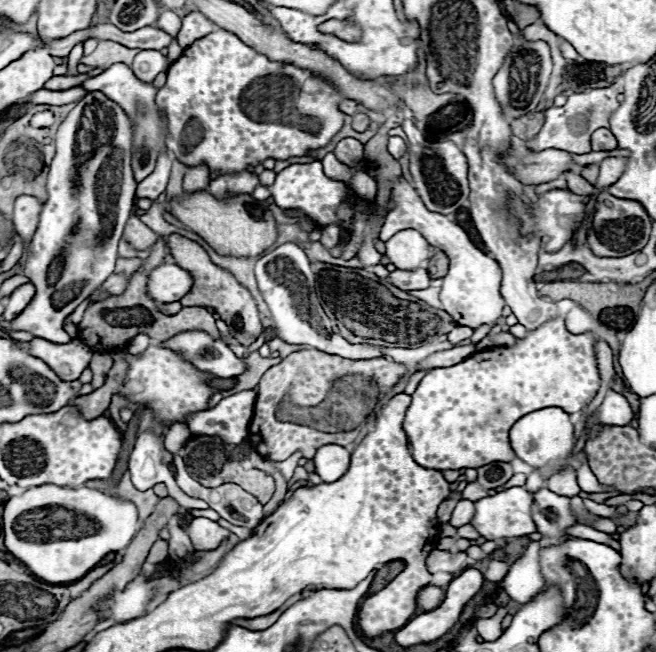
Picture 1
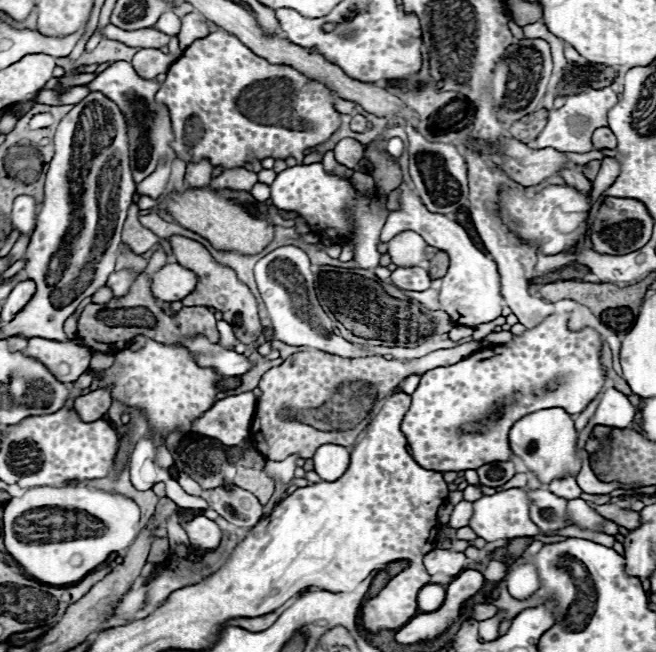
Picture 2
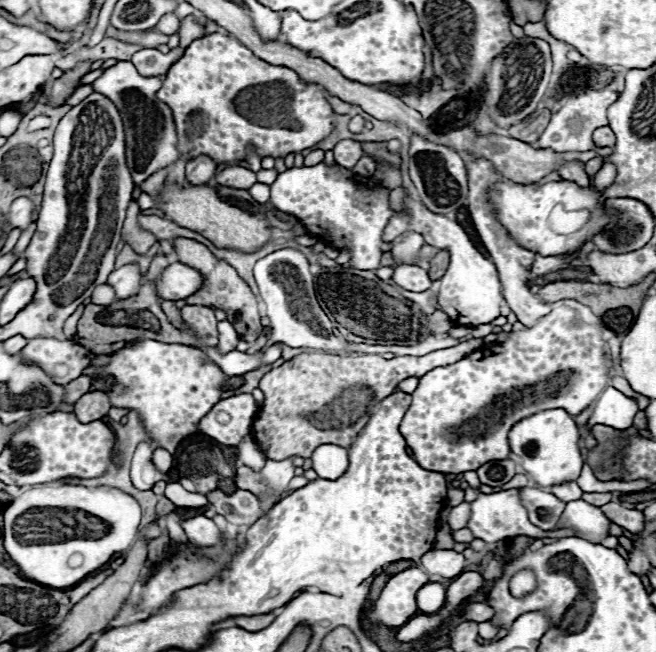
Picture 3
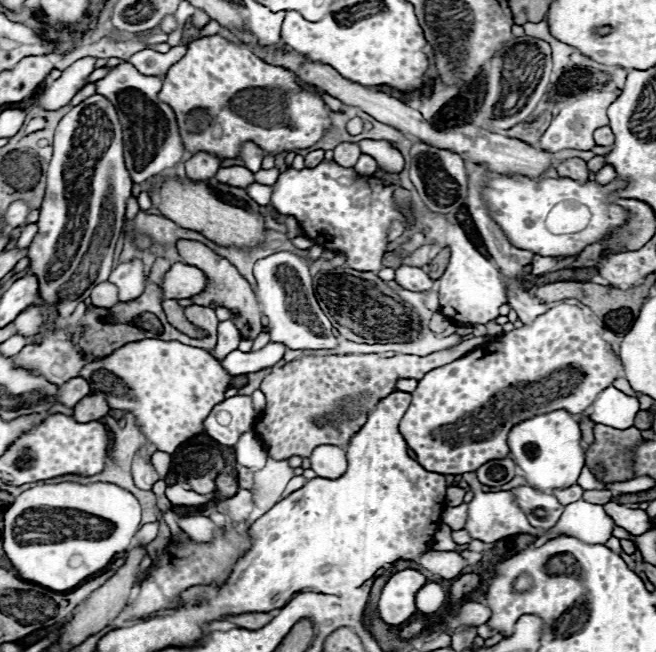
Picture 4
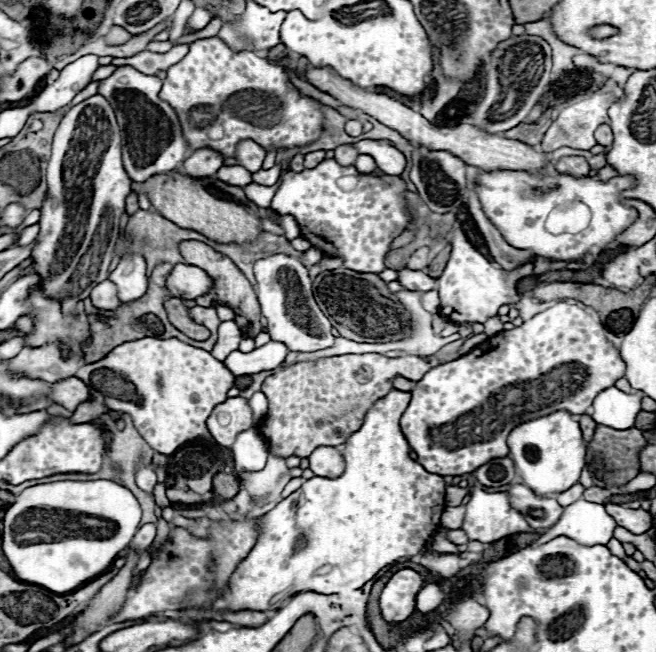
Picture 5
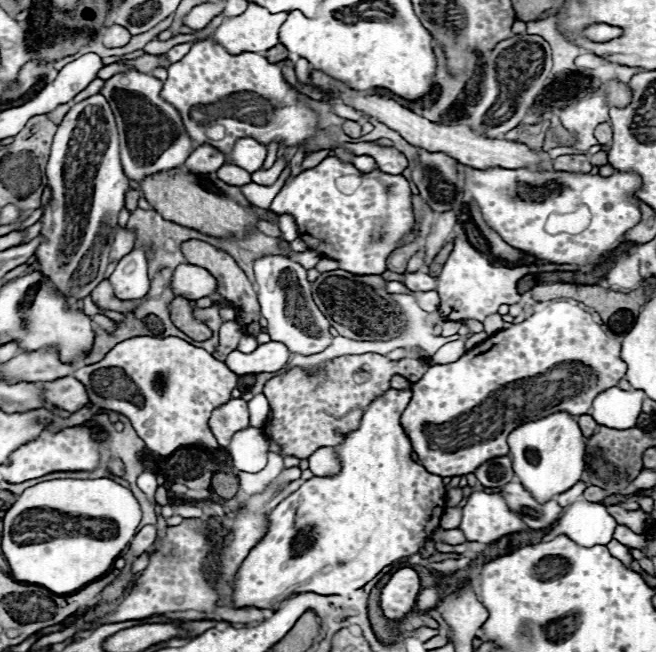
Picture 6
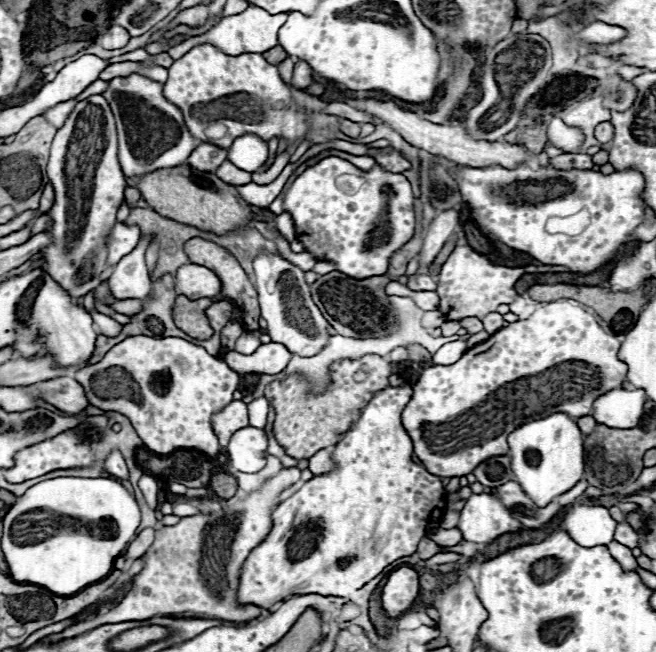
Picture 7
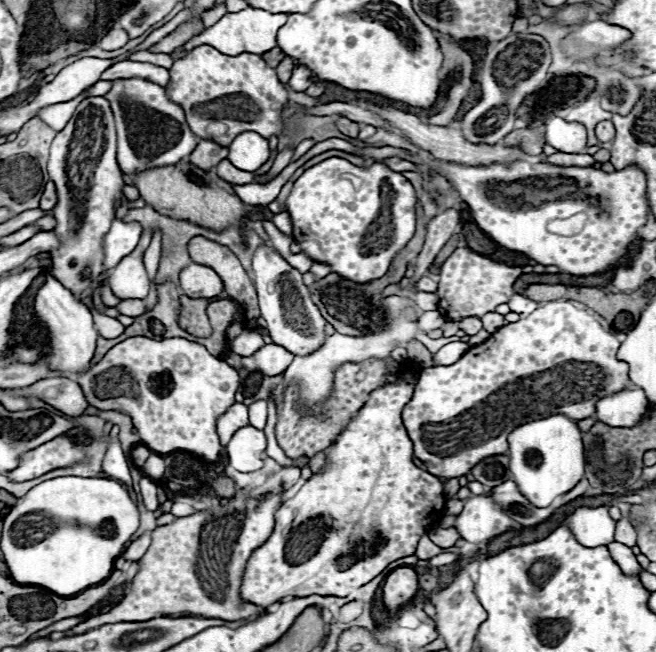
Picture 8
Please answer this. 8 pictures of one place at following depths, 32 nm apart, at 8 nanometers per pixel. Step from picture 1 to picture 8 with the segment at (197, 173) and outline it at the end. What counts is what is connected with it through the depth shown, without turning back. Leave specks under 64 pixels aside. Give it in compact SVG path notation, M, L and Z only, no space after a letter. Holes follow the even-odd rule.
M200 140L200 144L190 154L190 164L196 164L198 168L216 168L220 160L228 156L228 148L212 142L212 140Z

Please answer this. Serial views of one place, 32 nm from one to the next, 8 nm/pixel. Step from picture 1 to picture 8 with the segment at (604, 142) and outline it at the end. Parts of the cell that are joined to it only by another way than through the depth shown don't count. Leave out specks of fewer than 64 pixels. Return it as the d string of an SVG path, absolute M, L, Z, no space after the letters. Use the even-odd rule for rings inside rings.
M604 120L596 126L596 138L600 142L610 142L614 138L614 126L612 126L610 120Z

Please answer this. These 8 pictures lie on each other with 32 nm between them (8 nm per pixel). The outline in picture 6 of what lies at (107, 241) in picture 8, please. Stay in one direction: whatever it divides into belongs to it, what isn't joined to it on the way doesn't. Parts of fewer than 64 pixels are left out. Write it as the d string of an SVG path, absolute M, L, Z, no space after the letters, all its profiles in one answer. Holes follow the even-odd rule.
M118 228L112 244L112 252L110 252L112 260L120 260L122 256L126 256L132 250L132 246L134 246L134 232L126 228Z

